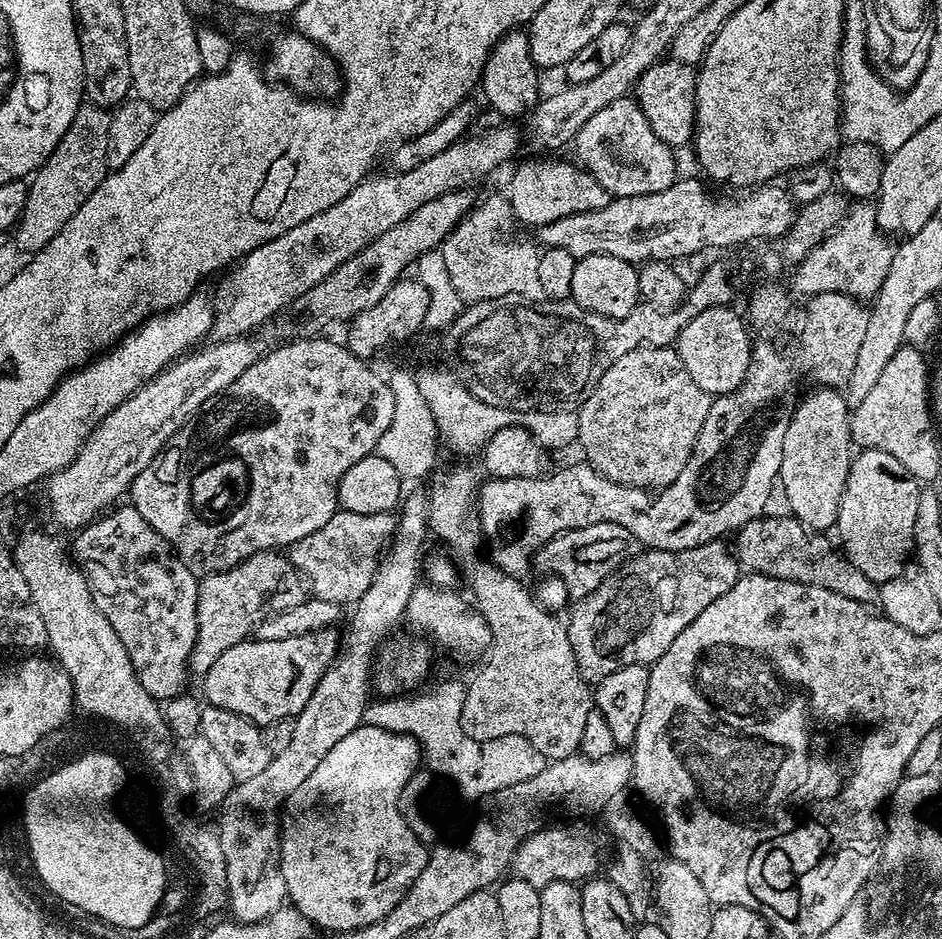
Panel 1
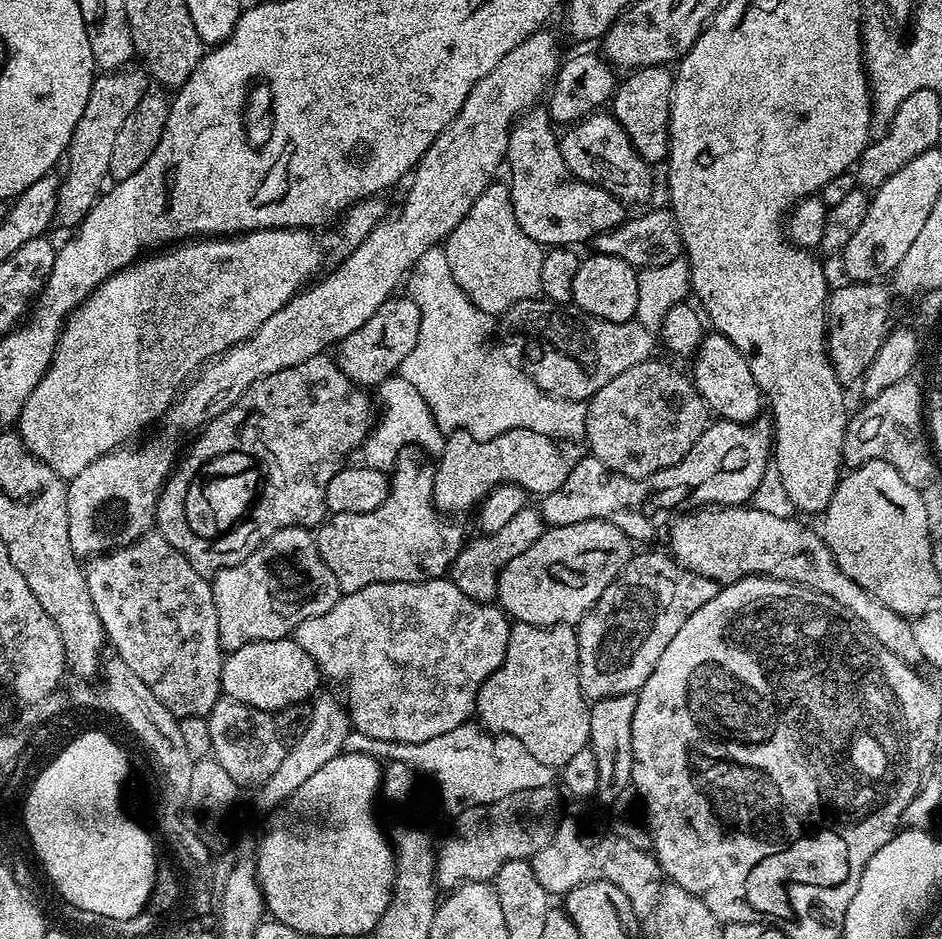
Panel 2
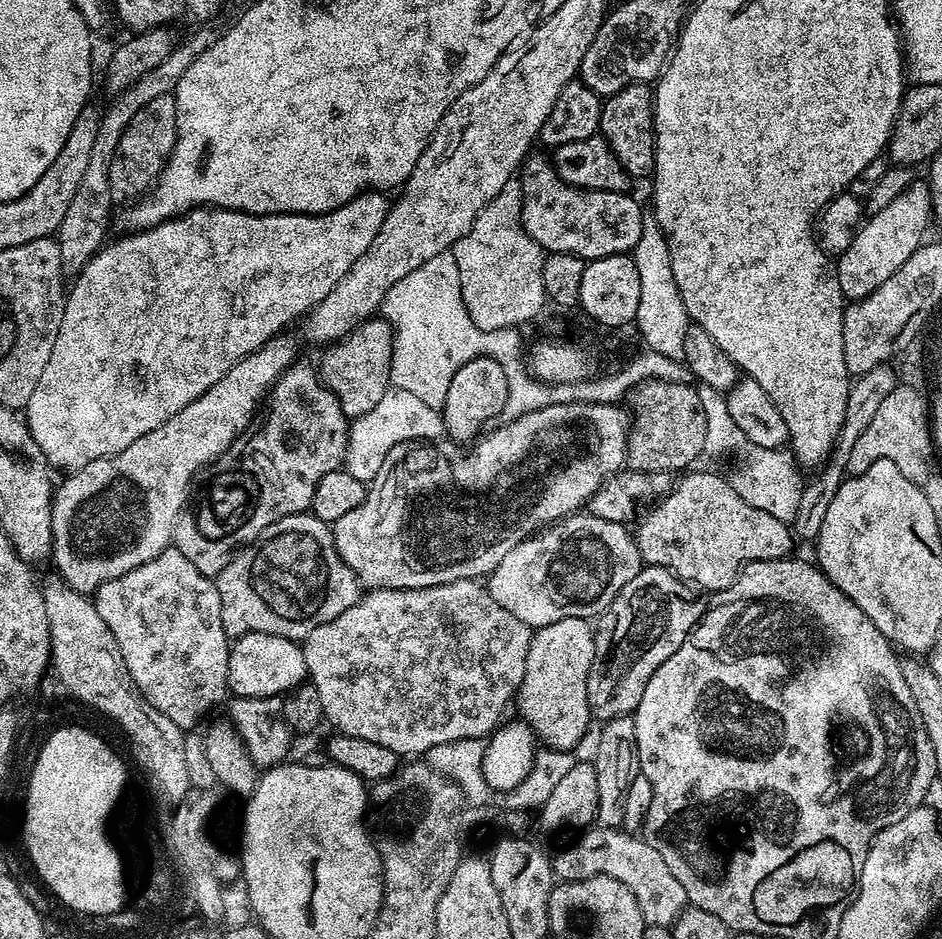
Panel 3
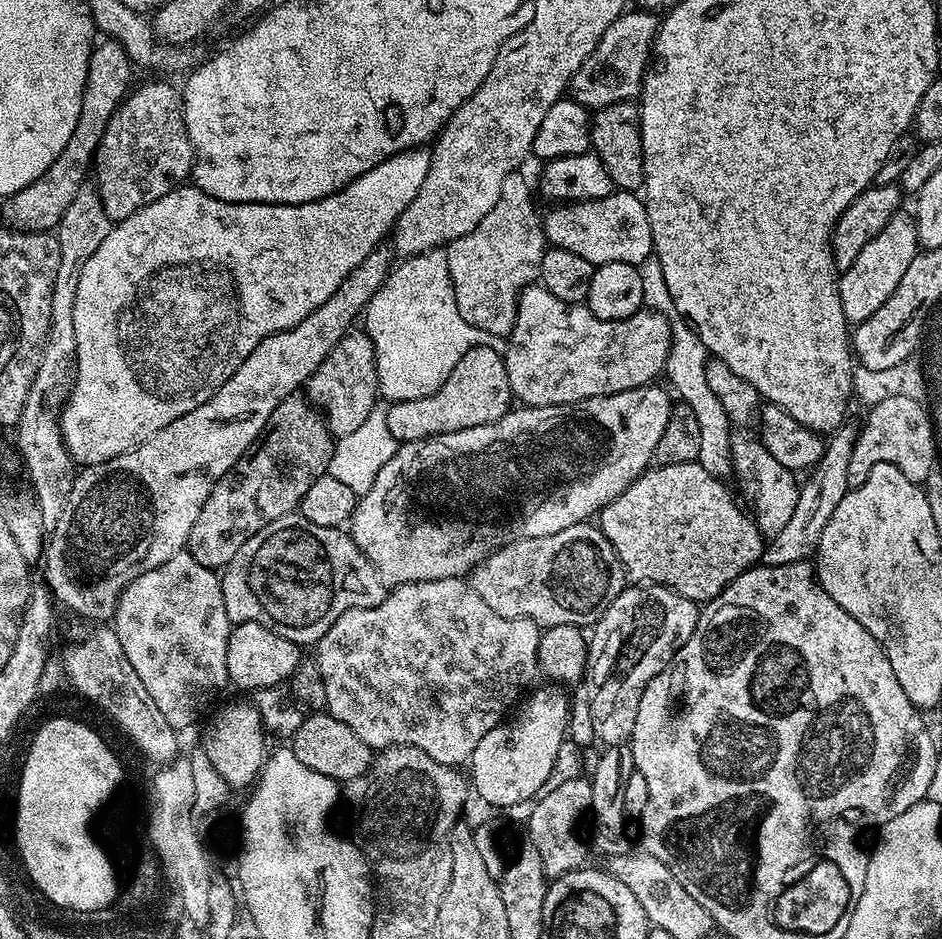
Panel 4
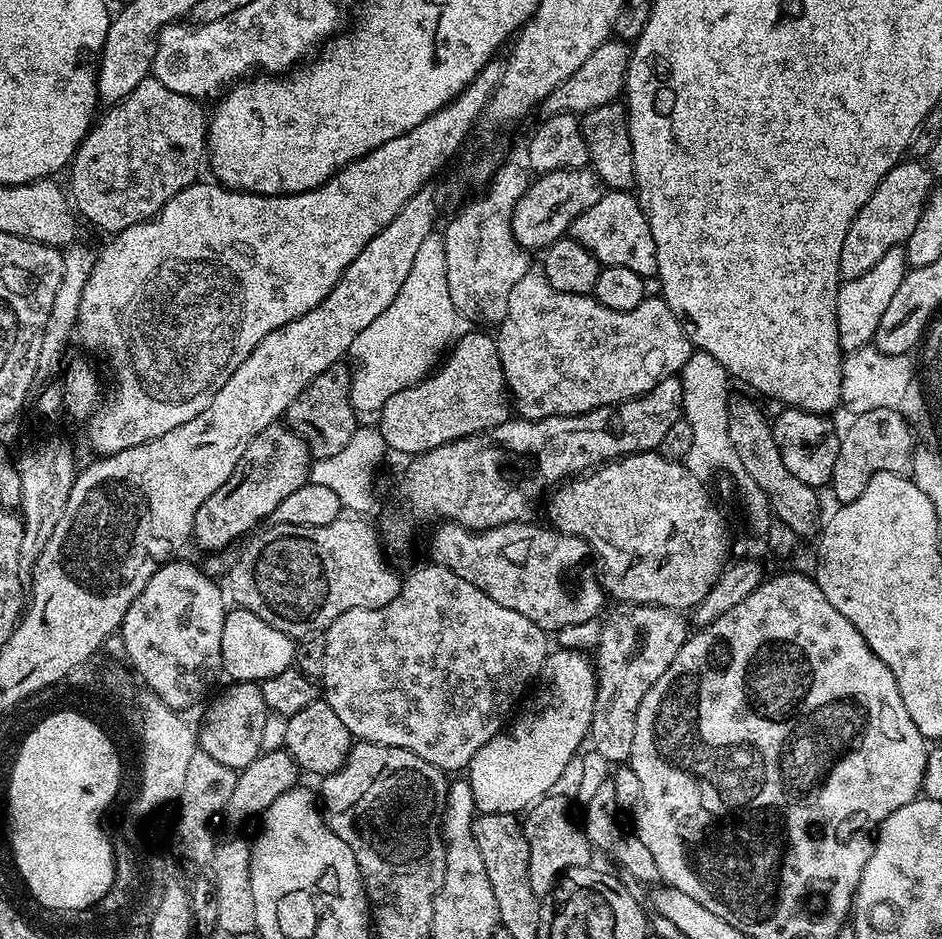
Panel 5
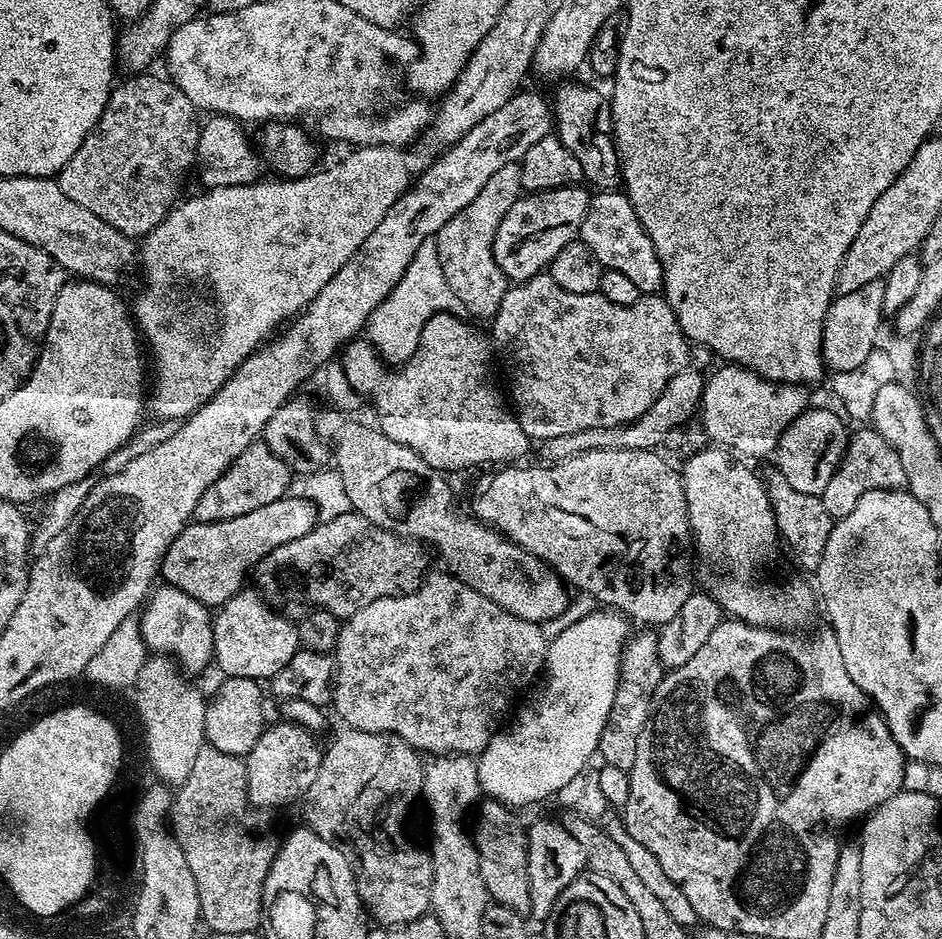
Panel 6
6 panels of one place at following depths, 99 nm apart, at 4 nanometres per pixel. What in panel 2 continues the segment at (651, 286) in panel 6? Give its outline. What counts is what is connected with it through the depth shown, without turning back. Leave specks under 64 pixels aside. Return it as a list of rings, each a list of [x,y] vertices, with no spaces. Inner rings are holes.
[[[533,106],[513,123],[512,133],[508,139],[508,154],[506,168],[512,171],[510,187],[512,189],[512,209],[518,226],[534,242],[541,246],[577,246],[583,240],[595,241],[597,236],[617,228],[626,219],[625,205],[617,198],[611,196],[606,190],[602,190],[593,184],[582,182],[566,166],[562,158],[560,141],[557,133],[552,133],[554,121],[548,114],[547,107]]]

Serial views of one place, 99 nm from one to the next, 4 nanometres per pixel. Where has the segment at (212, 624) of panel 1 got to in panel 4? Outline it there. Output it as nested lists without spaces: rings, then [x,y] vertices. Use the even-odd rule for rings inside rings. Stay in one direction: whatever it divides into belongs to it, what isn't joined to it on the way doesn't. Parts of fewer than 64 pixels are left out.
[[[299,514],[278,518],[249,538],[238,554],[224,565],[220,585],[226,614],[233,625],[258,622],[258,626],[266,626],[266,630],[301,646],[315,645],[348,608],[373,608],[386,595],[386,585],[378,570],[374,570],[366,554],[352,541],[347,531],[314,526],[314,522]]]

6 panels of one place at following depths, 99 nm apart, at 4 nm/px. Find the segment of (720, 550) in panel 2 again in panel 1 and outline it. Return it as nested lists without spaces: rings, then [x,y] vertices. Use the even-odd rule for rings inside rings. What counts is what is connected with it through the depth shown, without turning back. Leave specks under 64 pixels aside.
[[[763,516],[758,520],[751,520],[737,531],[734,556],[743,571],[776,577],[778,580],[818,585],[862,605],[875,605],[879,601],[879,585],[866,578],[846,556],[837,552],[834,544],[832,546],[822,536],[825,535],[805,528],[795,517],[770,519]]]

